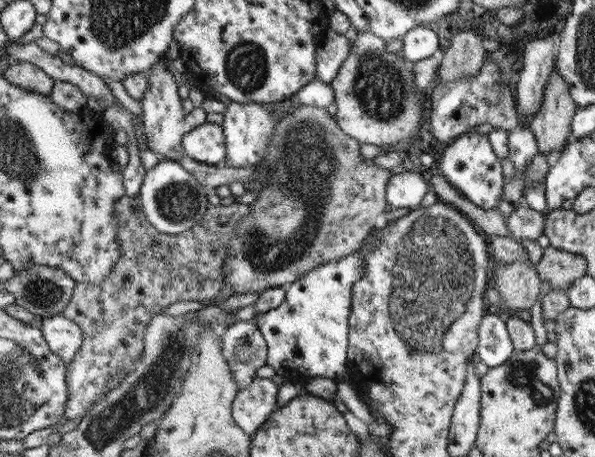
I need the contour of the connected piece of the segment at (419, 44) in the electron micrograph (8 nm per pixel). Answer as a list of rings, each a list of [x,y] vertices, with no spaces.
[[[425,26],[414,27],[402,37],[402,41],[402,57],[413,62],[431,57],[439,47],[437,31]]]

